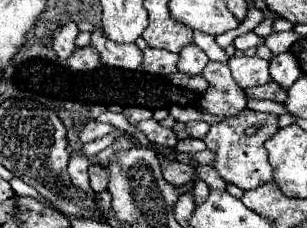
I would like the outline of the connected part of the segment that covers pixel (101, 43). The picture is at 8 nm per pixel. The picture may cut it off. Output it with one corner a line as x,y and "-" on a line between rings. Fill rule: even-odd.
101,29
93,31
91,45
101,53
101,61
109,67
119,67
127,71
143,71
143,53
137,49
137,45
125,45
115,43
103,37

